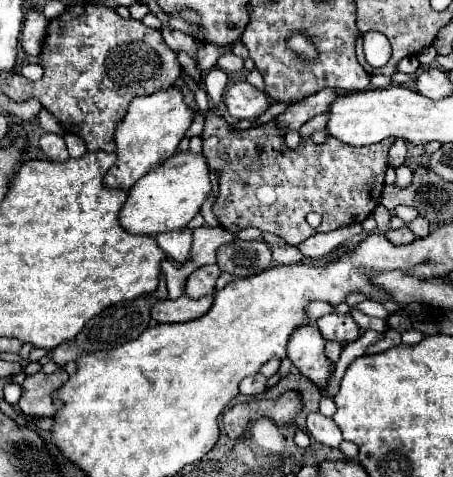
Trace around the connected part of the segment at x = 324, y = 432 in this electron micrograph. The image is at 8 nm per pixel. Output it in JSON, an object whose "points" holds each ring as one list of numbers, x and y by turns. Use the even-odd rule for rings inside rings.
{"points":[[309,413,307,415,307,431,313,439,317,439,319,443,329,445,329,447,339,447,339,443,343,441,341,431,335,425,335,421,321,415,321,413]]}

